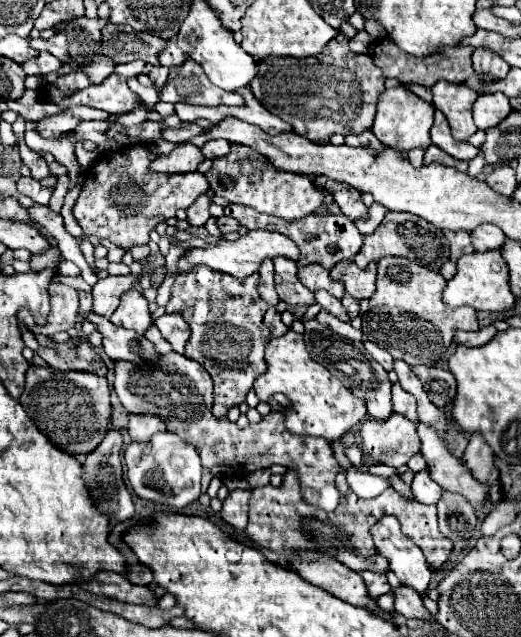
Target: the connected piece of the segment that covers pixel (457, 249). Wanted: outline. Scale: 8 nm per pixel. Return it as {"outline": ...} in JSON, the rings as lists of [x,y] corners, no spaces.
{"outline":[[[445,231],[445,237],[449,241],[449,249],[451,249],[449,259],[451,261],[457,261],[461,255],[465,255],[473,249],[467,231]]]}

